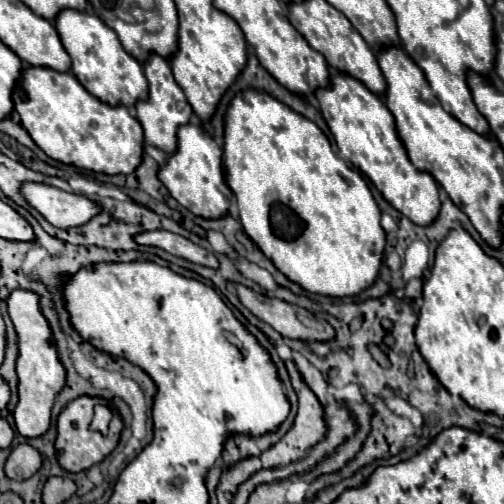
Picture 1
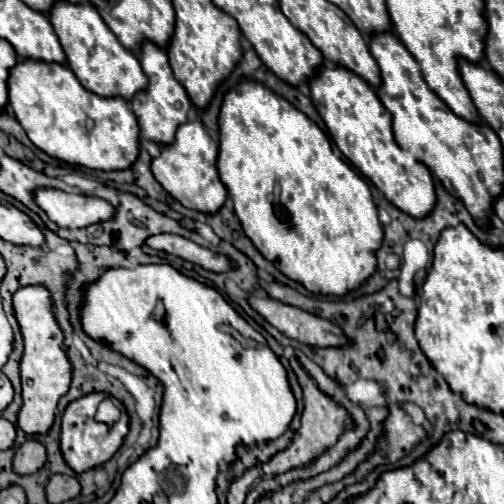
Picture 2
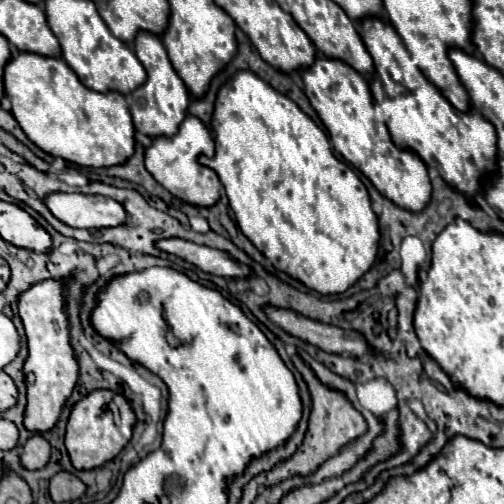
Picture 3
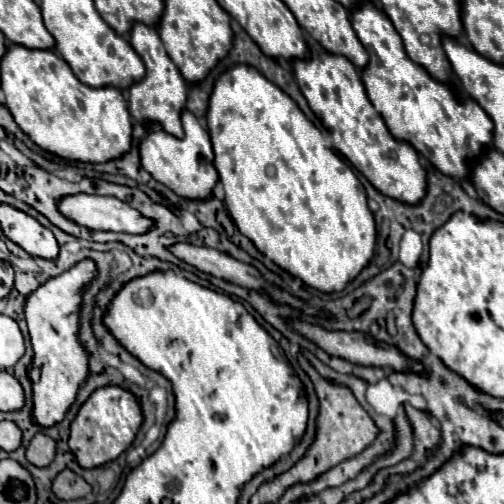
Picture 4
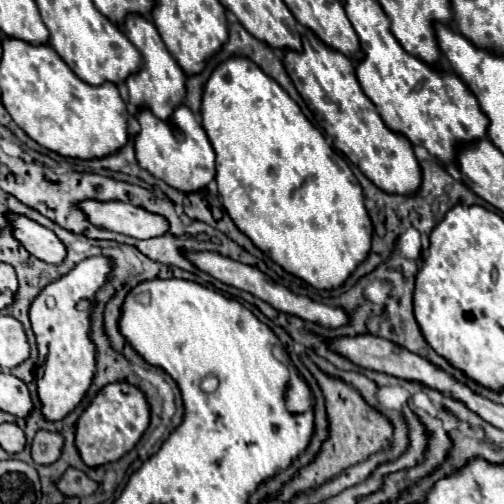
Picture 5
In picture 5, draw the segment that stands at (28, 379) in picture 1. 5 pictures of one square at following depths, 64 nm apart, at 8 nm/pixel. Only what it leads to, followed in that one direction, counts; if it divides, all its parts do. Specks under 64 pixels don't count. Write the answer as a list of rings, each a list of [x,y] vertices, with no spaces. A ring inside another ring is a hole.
[[[92,256],[76,264],[72,272],[64,274],[60,280],[48,284],[30,306],[30,324],[38,346],[38,366],[36,366],[36,386],[42,416],[50,422],[62,420],[72,412],[88,386],[92,384],[96,372],[94,344],[90,340],[90,310],[96,290],[108,280],[110,260],[104,256]]]

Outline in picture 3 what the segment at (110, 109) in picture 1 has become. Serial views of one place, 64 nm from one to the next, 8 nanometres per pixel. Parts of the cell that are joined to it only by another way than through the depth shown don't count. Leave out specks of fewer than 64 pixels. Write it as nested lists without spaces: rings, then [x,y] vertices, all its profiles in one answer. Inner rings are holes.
[[[30,52],[16,54],[6,64],[4,88],[8,100],[12,102],[12,114],[16,122],[40,150],[88,168],[110,168],[116,164],[124,164],[124,160],[132,156],[136,130],[132,124],[132,116],[128,112],[126,98],[118,92],[100,94],[86,88],[62,58],[44,58]]]

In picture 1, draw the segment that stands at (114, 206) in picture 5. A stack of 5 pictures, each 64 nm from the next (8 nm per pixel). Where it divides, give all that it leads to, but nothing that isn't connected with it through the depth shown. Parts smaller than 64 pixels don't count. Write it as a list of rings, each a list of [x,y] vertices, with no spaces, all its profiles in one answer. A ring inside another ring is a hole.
[[[38,182],[22,184],[20,194],[34,210],[38,210],[56,228],[72,228],[86,224],[94,214],[100,212],[98,204],[94,204],[86,196],[64,192],[48,184]]]

